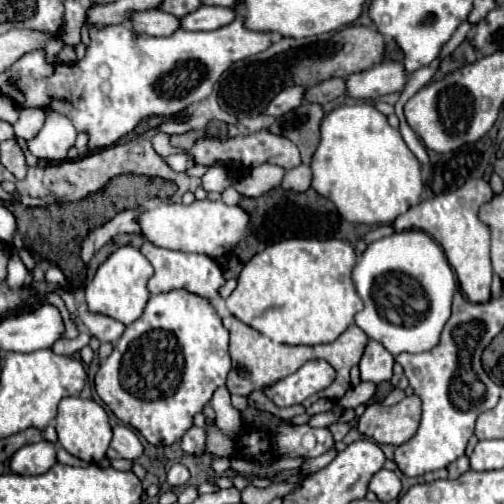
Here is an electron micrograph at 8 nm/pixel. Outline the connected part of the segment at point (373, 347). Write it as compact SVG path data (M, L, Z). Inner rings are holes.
M368 340L364 356L360 360L360 380L384 382L392 378L394 356L376 340Z

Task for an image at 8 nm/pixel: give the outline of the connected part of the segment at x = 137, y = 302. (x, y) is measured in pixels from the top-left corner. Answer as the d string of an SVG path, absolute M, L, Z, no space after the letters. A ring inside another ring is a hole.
M122 246L106 258L106 262L98 268L94 280L86 286L86 304L92 312L102 312L128 326L142 314L150 298L146 284L152 278L152 274L154 274L152 264L138 248Z

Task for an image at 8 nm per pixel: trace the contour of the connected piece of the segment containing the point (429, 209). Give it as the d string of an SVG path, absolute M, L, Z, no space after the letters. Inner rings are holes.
M482 178L468 180L462 188L434 196L430 200L420 202L418 206L412 206L412 210L400 214L400 218L394 220L394 230L410 230L418 228L428 232L444 250L452 270L456 272L458 284L462 294L470 302L488 302L490 298L490 282L492 282L492 266L490 266L490 238L488 238L488 226L484 226L478 220L478 208L492 200L490 184Z

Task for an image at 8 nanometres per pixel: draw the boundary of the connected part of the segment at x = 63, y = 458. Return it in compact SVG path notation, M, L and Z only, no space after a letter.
M61 446L57 447L57 462L70 465L70 466L75 466L75 467L86 467L89 464L80 460L79 458L69 454L64 448Z

